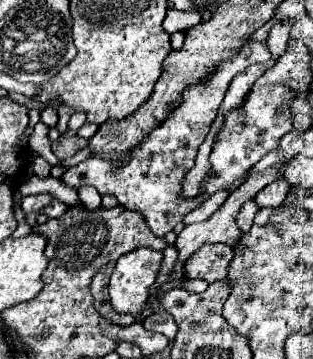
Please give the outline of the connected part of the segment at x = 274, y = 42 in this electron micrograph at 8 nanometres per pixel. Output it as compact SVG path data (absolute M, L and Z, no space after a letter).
M277 23L277 25L269 31L267 45L269 45L269 51L273 53L273 59L277 59L279 55L285 53L287 43L289 43L291 37L293 37L293 25L291 25L291 23Z

